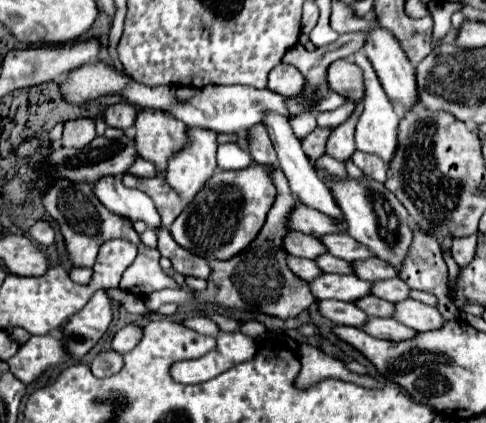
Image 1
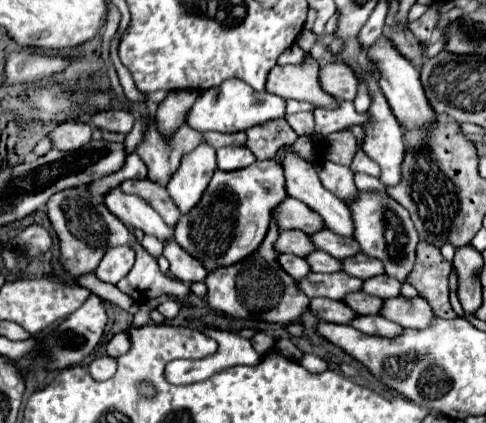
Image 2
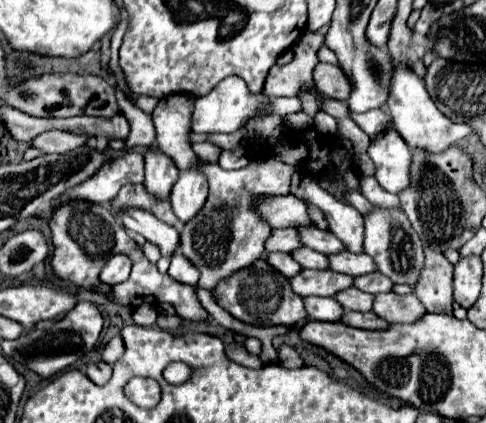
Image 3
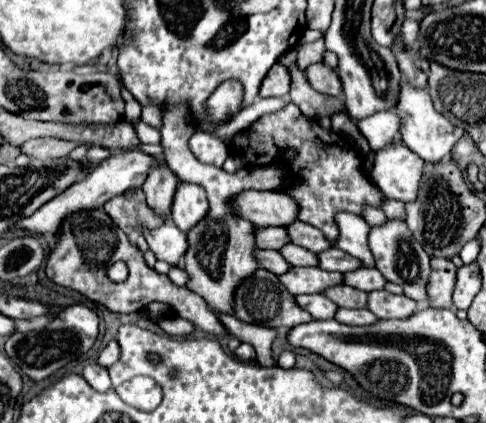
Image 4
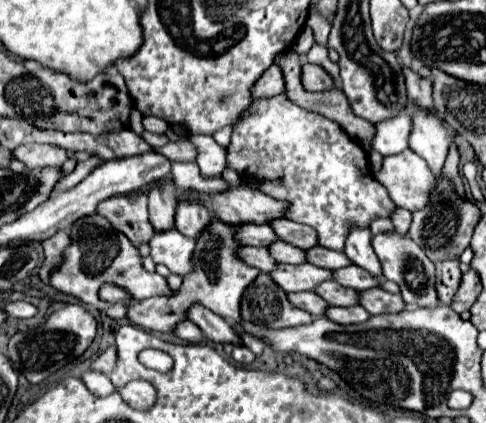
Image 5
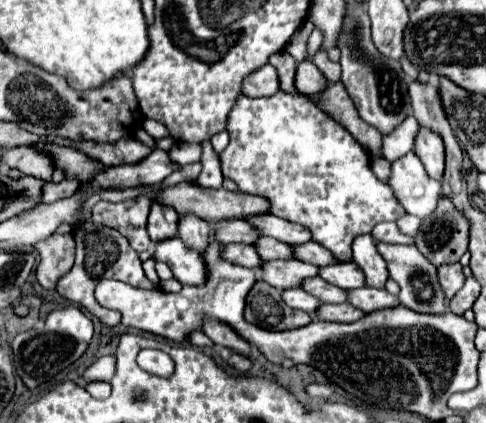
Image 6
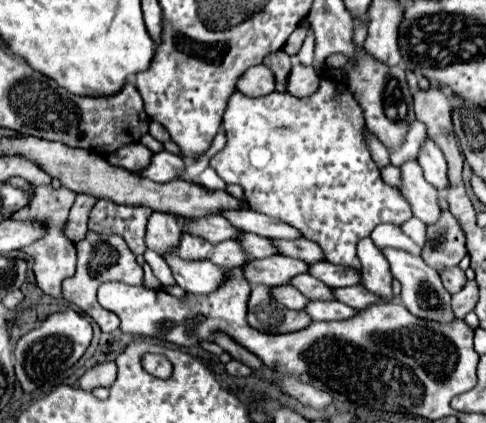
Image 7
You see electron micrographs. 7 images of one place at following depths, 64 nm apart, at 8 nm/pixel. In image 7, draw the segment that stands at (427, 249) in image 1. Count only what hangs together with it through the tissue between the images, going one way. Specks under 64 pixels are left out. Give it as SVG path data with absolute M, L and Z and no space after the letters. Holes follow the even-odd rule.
M460 266L442 270L442 272L440 272L440 278L442 278L444 288L446 288L450 294L460 292L462 286L464 286L464 270L460 270Z

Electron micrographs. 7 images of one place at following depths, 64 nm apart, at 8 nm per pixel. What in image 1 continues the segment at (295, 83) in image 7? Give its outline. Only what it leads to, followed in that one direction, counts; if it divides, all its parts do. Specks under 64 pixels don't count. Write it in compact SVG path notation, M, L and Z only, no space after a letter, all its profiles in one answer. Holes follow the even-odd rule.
M336 60L328 68L328 84L330 90L350 100L364 98L364 74L362 68L352 60Z

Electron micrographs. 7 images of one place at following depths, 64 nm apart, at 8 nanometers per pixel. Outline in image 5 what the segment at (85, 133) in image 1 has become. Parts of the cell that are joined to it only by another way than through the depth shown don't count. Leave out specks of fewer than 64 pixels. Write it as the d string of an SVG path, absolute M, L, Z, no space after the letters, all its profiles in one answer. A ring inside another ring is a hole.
M22 144L12 154L28 168L44 168L44 164L64 164L68 158L68 150L52 144Z

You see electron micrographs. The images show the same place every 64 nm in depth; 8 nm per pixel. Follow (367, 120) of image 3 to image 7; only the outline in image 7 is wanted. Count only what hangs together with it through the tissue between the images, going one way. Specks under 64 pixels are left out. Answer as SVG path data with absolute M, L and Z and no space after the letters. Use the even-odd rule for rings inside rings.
M414 120L408 128L408 134L404 136L404 142L400 144L400 148L396 150L390 150L390 162L394 166L400 166L404 160L410 160L410 158L416 158L416 152L420 150L420 144L424 142L424 136L426 134L426 126L418 120Z

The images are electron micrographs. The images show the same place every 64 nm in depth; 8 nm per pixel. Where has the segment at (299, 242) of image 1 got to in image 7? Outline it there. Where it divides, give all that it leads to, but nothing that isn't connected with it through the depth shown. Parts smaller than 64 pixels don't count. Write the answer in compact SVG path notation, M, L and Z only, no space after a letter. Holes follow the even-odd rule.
M206 216L194 220L196 224L200 224L200 236L210 240L212 244L220 244L224 240L236 240L242 236L242 230L230 224L224 216Z

